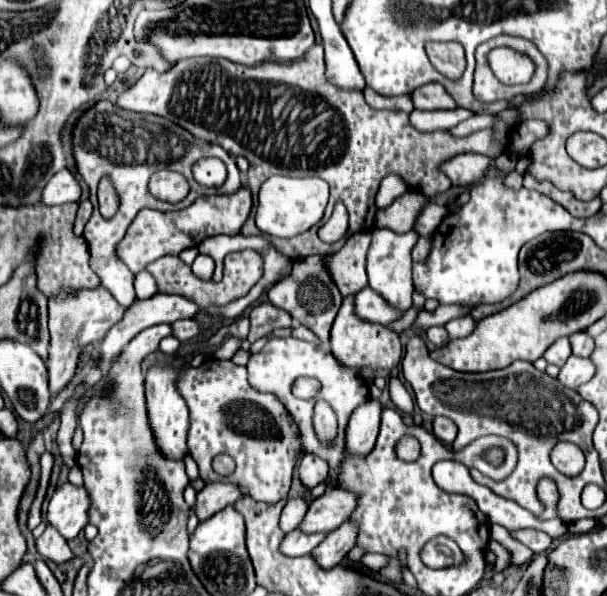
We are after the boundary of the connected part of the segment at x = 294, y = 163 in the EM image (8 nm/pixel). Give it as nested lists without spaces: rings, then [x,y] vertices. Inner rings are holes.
[[[314,44],[308,50],[306,60],[302,64],[292,64],[292,66],[276,66],[270,63],[242,66],[242,64],[232,64],[228,60],[206,60],[206,58],[198,62],[200,64],[196,64],[196,58],[180,60],[172,70],[164,74],[146,70],[136,80],[136,84],[120,92],[116,104],[120,104],[120,108],[124,110],[164,116],[166,120],[180,124],[194,136],[200,136],[202,140],[208,140],[212,144],[220,144],[228,154],[246,156],[246,160],[250,162],[248,186],[252,190],[254,200],[258,200],[258,190],[262,182],[274,174],[284,174],[284,176],[318,174],[318,178],[330,184],[332,202],[328,212],[332,210],[336,198],[342,200],[348,208],[350,226],[346,234],[370,232],[374,228],[374,216],[376,216],[374,196],[378,192],[380,180],[386,174],[396,172],[406,180],[410,188],[416,186],[418,192],[424,192],[424,196],[434,198],[436,194],[446,192],[452,186],[450,180],[442,172],[438,172],[438,164],[442,160],[464,152],[484,154],[494,160],[504,152],[504,144],[494,138],[492,130],[480,130],[464,138],[454,138],[448,130],[418,132],[410,124],[406,112],[370,108],[360,90],[352,92],[328,82],[324,52],[320,44]]]

